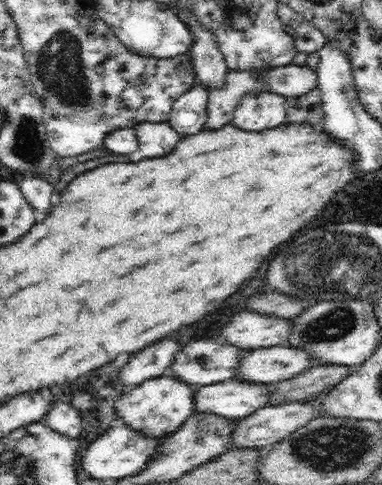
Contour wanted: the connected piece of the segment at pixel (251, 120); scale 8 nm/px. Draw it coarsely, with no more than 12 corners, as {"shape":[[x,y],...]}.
{"shape":[[244,95],[234,125],[264,131],[286,123],[285,97]]}

